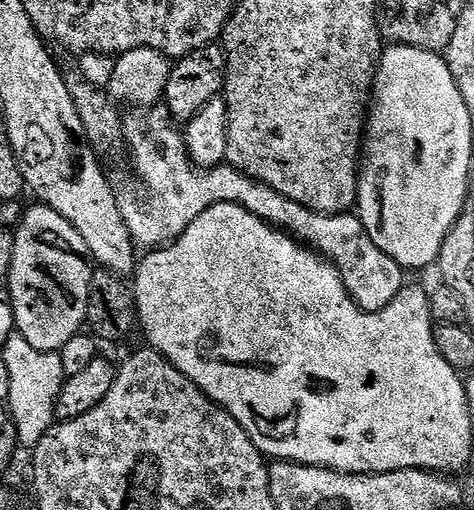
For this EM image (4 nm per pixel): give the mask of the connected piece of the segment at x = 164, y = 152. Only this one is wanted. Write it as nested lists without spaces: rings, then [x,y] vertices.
[[[156,107],[150,111],[140,112],[136,117],[139,118],[132,125],[130,122],[125,136],[129,146],[131,165],[135,168],[135,177],[143,189],[137,190],[136,193],[122,194],[119,197],[119,210],[125,219],[125,227],[129,227],[131,240],[140,250],[154,251],[162,246],[170,245],[183,234],[185,227],[189,227],[189,223],[193,223],[193,219],[197,219],[197,215],[201,215],[201,211],[217,203],[233,201],[245,207],[245,211],[257,215],[257,219],[268,221],[274,229],[286,230],[296,241],[326,257],[339,272],[349,295],[359,309],[364,309],[367,313],[380,313],[385,306],[393,303],[393,299],[405,288],[405,280],[403,281],[405,270],[389,255],[385,255],[385,251],[375,246],[373,239],[369,239],[361,219],[354,212],[315,213],[301,203],[293,203],[293,199],[285,199],[285,195],[273,191],[273,187],[238,173],[226,163],[218,165],[215,169],[196,169],[187,154],[183,134],[178,128],[174,129],[176,126],[166,108]]]

